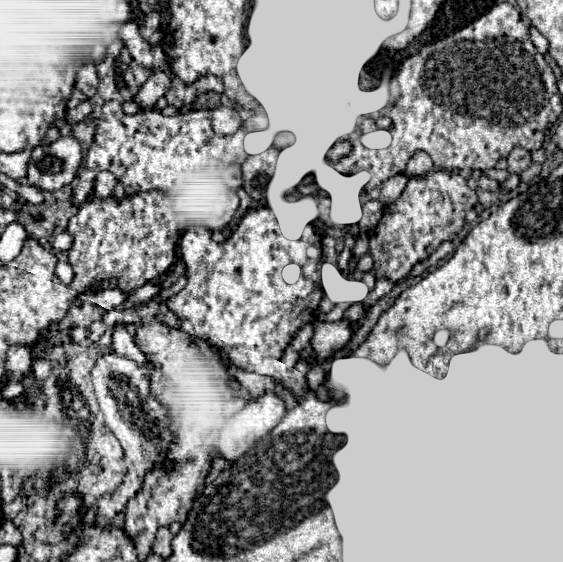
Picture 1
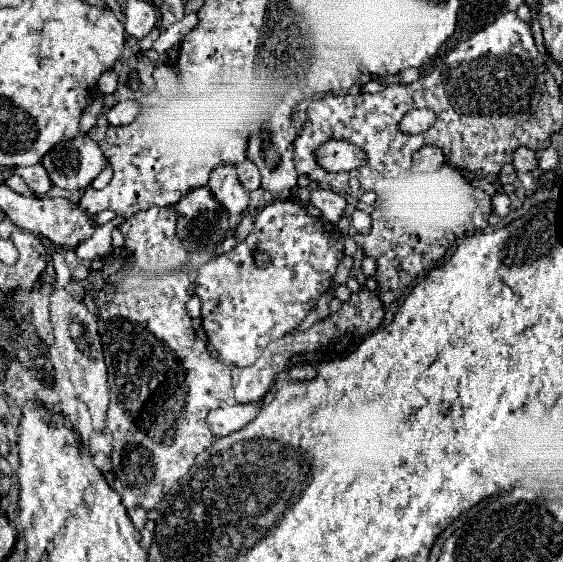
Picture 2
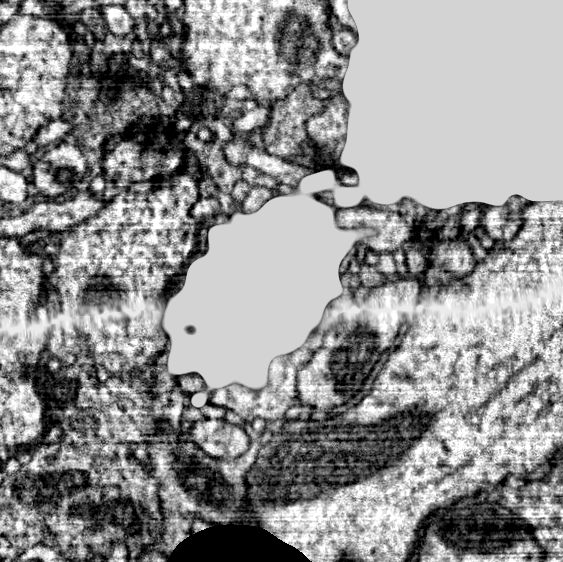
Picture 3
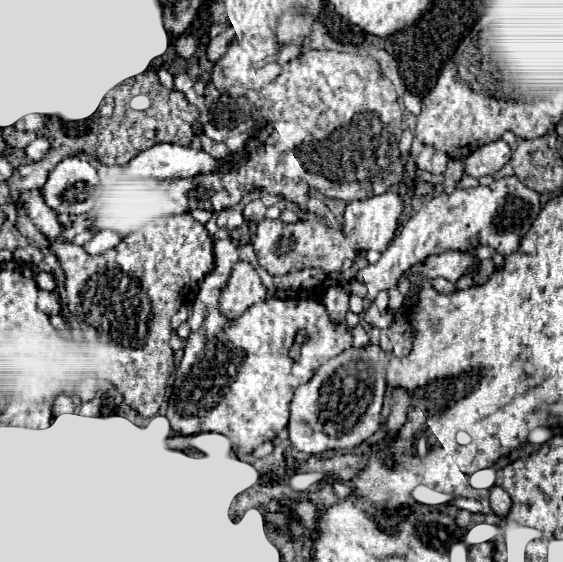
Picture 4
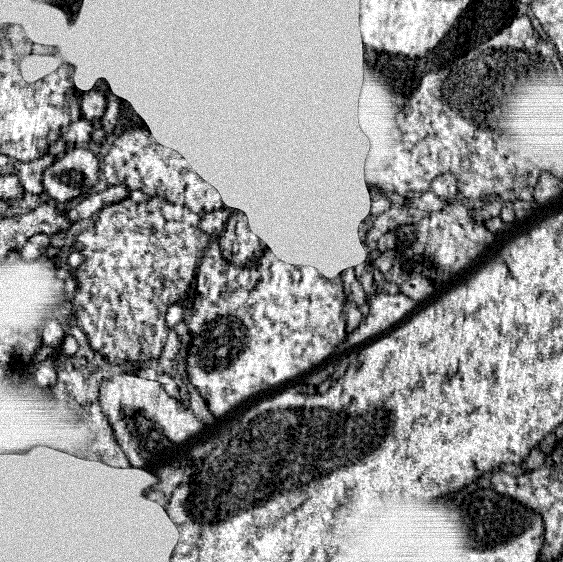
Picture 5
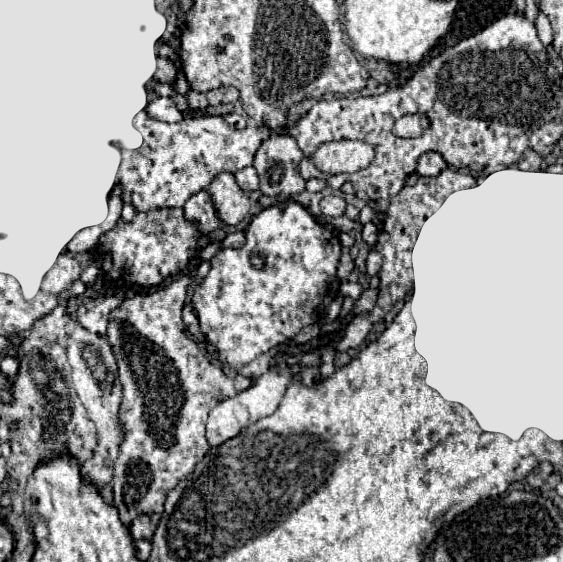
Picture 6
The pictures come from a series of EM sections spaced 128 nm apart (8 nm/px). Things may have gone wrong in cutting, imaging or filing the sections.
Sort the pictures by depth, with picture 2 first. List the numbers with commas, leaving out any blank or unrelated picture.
2, 6, 1, 5, 3, 4

